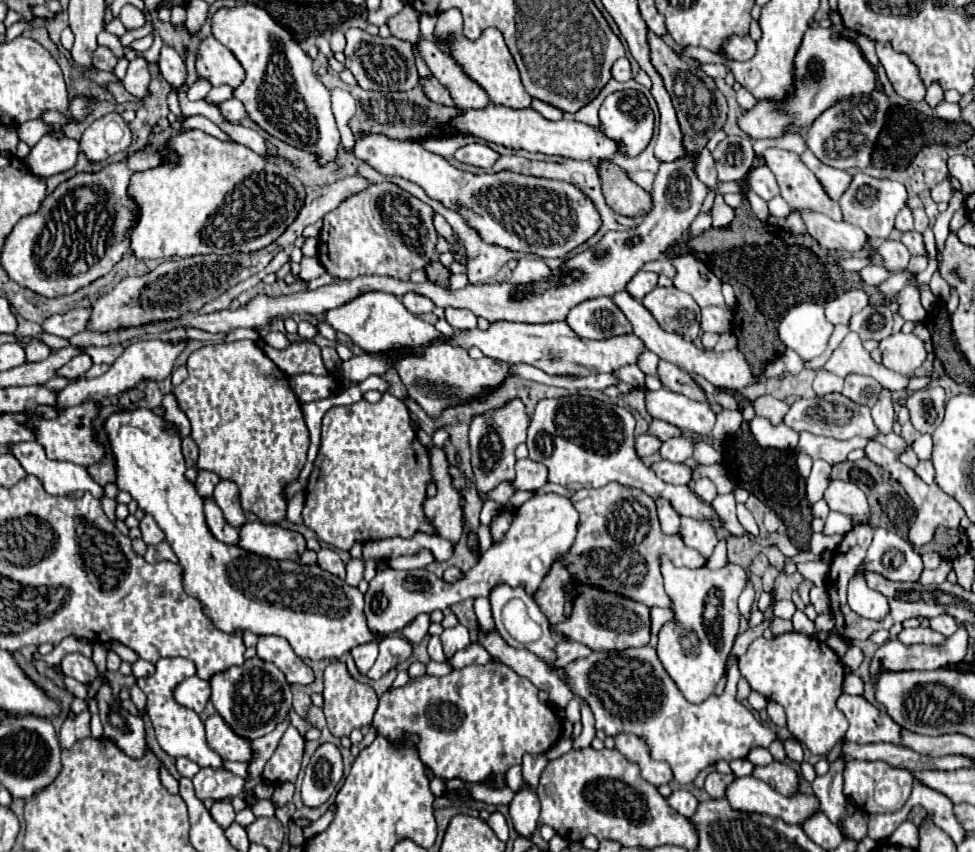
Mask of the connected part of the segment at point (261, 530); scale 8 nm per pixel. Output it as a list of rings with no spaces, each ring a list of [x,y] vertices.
[[[247,521],[239,527],[239,547],[251,551],[255,555],[263,555],[269,559],[297,559],[299,551],[305,551],[305,539],[291,529],[283,529],[279,525],[265,525],[261,521]]]

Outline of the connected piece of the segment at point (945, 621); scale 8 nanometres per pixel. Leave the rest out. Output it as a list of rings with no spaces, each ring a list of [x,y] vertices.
[[[939,615],[939,617],[931,619],[931,629],[935,629],[935,631],[939,631],[939,633],[943,633],[943,635],[949,637],[949,635],[953,635],[959,629],[959,625],[957,625],[957,621],[953,617]]]

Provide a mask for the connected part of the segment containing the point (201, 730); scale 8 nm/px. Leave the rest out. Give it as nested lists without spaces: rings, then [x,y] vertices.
[[[175,657],[175,659],[159,659],[159,663],[155,663],[155,675],[139,679],[137,685],[143,689],[143,693],[147,695],[147,713],[149,719],[155,727],[155,735],[157,741],[161,745],[161,749],[173,757],[189,757],[191,761],[195,761],[199,767],[211,767],[211,769],[225,769],[223,767],[223,757],[217,755],[215,751],[209,749],[207,741],[205,741],[205,727],[199,719],[199,715],[187,707],[181,707],[175,703],[173,699],[173,689],[177,683],[181,683],[183,679],[195,675],[195,665],[189,659],[183,657]]]

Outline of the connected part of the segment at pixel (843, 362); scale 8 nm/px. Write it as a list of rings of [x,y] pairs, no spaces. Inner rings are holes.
[[[849,331],[847,337],[841,341],[841,345],[831,353],[823,369],[839,377],[845,377],[849,373],[869,375],[877,379],[885,389],[891,389],[891,391],[903,389],[909,383],[909,377],[893,375],[893,371],[887,371],[883,365],[877,365],[871,359],[871,355],[863,349],[859,335],[855,335],[853,331]]]

